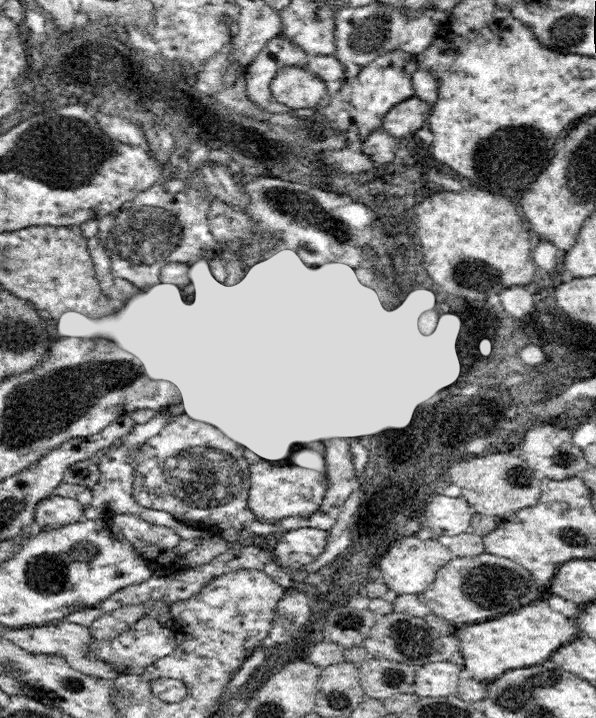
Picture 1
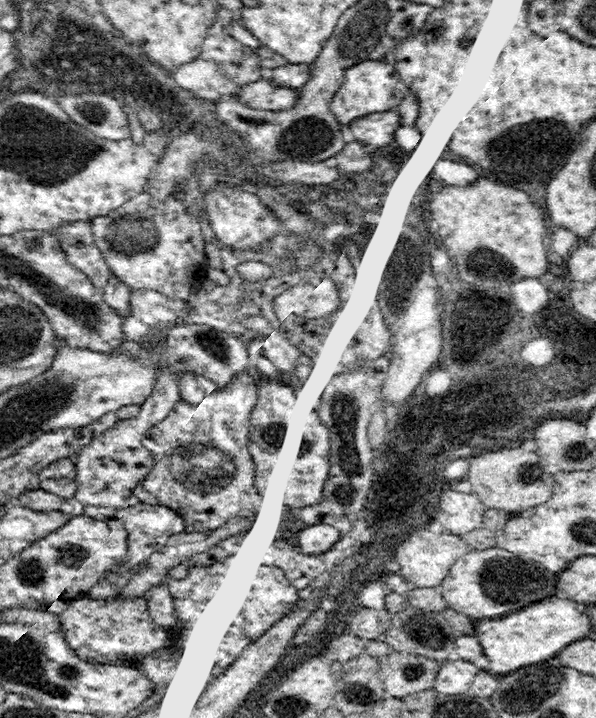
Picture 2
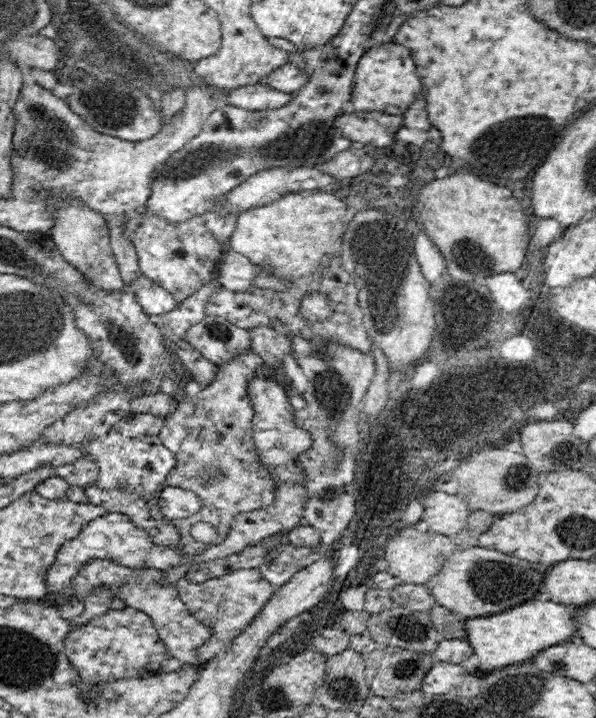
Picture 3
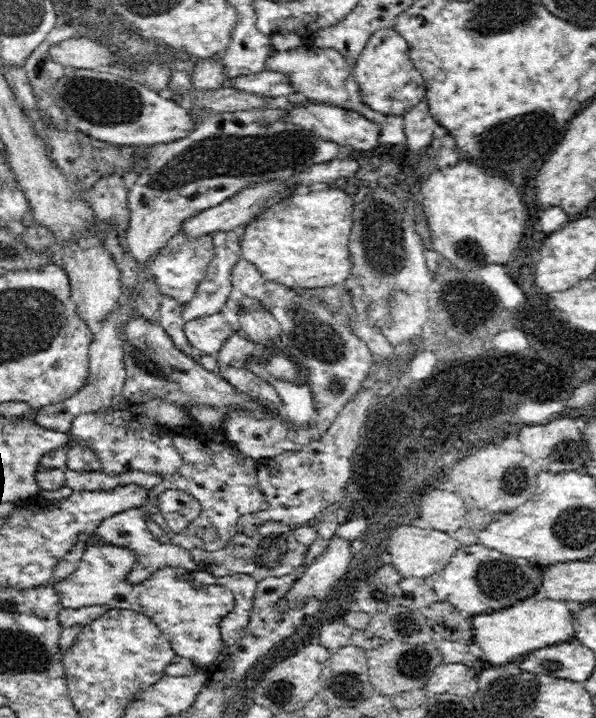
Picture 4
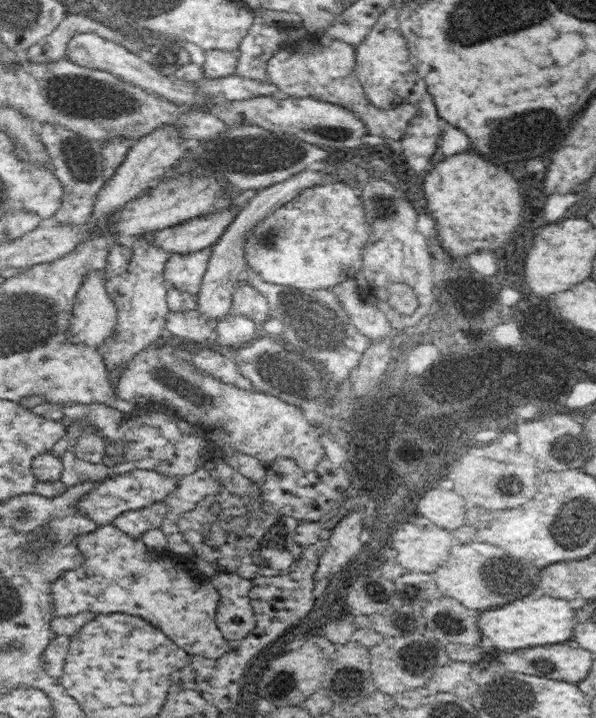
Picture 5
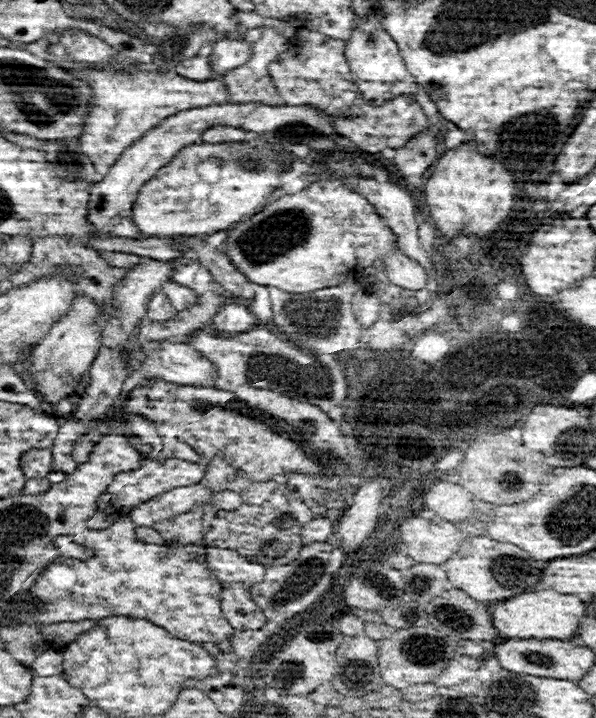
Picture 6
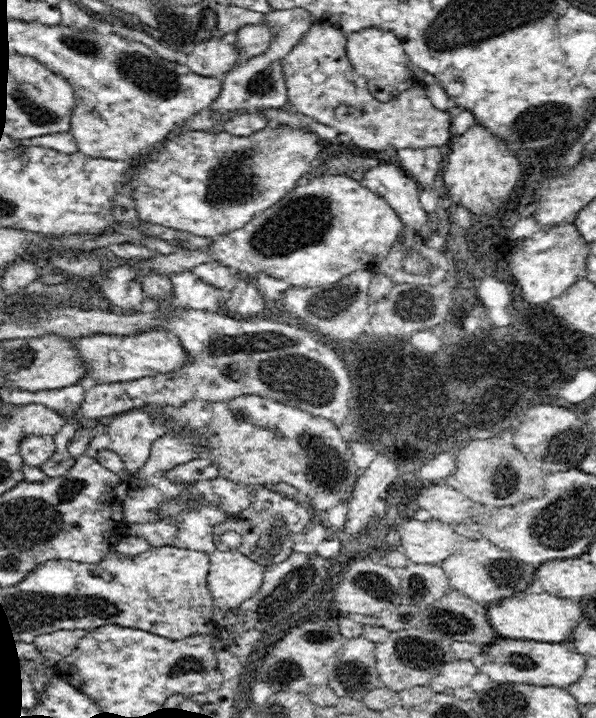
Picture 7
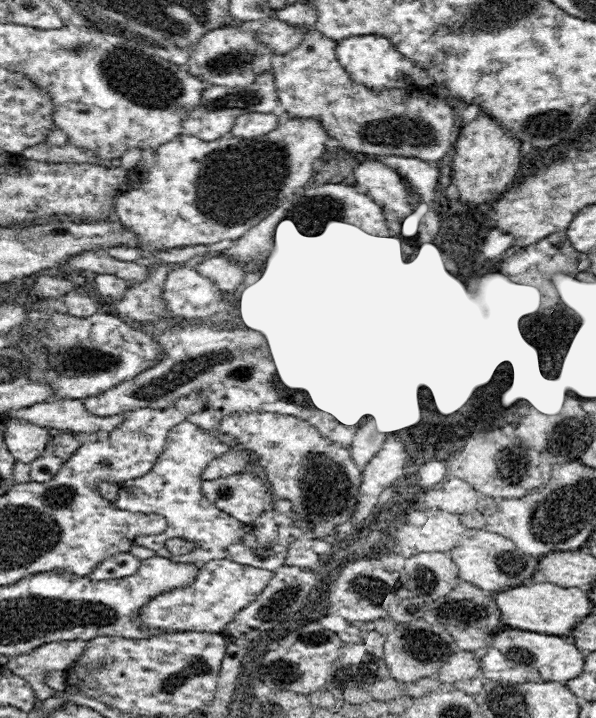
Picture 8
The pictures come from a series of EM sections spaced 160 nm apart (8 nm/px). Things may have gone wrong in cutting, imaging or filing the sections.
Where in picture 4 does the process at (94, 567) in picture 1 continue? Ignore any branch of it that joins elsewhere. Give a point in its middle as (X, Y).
(129, 530)

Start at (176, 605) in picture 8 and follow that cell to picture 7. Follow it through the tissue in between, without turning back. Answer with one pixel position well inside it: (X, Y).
(234, 577)

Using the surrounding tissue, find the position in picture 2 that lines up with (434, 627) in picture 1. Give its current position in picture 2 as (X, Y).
(450, 625)

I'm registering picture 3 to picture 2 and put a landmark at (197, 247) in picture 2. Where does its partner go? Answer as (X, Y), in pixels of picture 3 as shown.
(212, 245)

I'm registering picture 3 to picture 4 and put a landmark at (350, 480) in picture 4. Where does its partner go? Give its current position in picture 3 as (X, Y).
(350, 480)

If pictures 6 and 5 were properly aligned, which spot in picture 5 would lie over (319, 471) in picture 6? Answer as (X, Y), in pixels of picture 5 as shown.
(313, 475)

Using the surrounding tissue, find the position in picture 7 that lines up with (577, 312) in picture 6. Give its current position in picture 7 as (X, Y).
(571, 316)

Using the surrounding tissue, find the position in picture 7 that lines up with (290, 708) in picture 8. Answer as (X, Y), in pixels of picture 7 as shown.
(294, 701)

